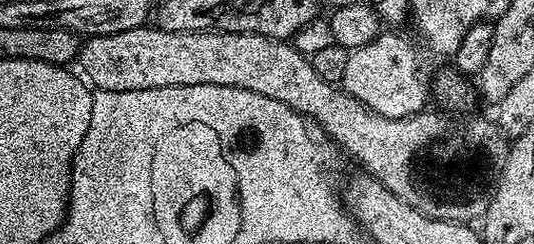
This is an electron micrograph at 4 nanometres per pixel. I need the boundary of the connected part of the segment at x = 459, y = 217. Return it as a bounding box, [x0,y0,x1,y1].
[76,25,508,224]

